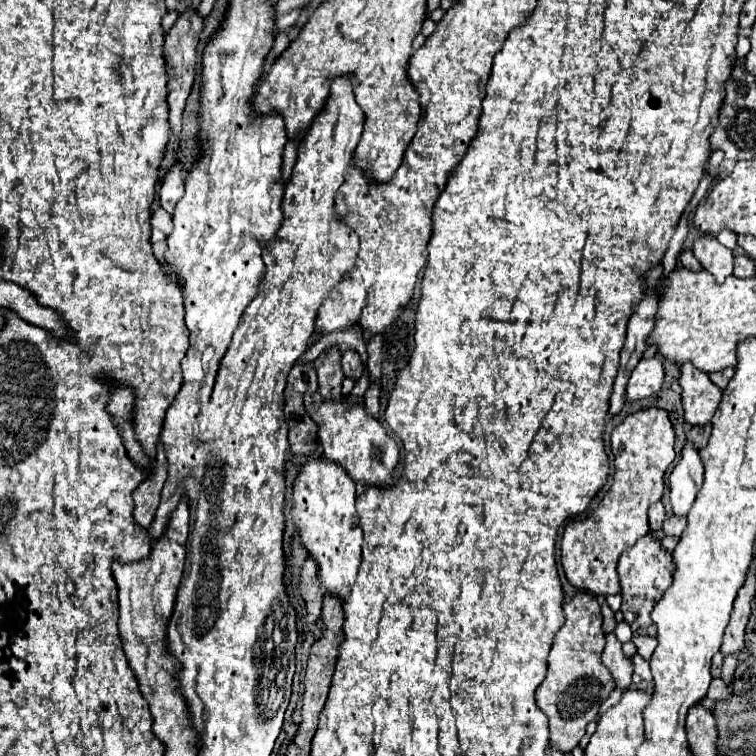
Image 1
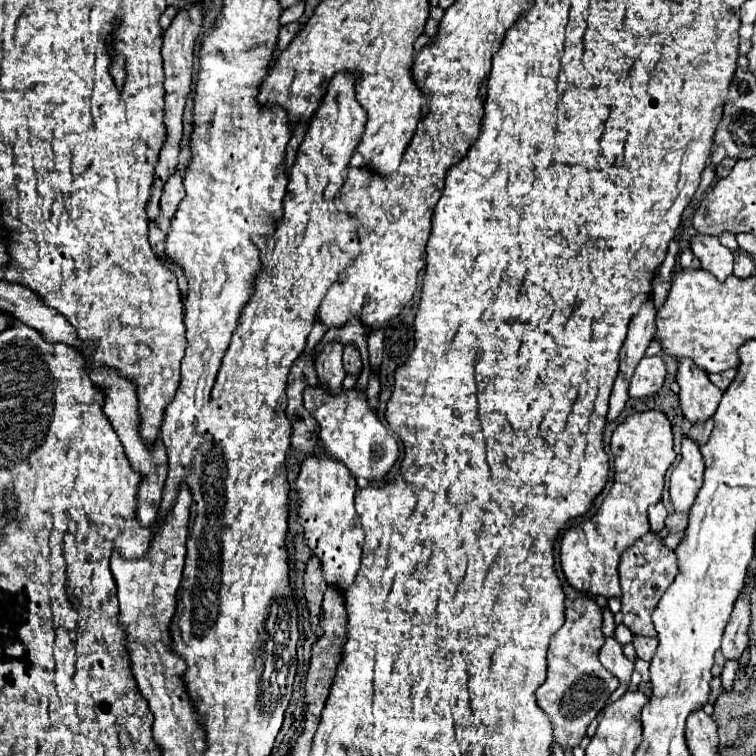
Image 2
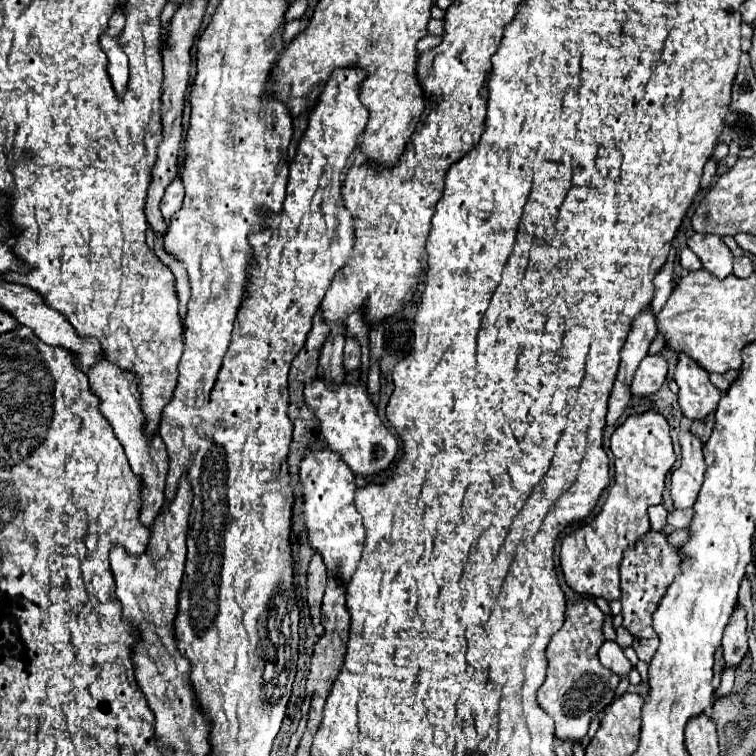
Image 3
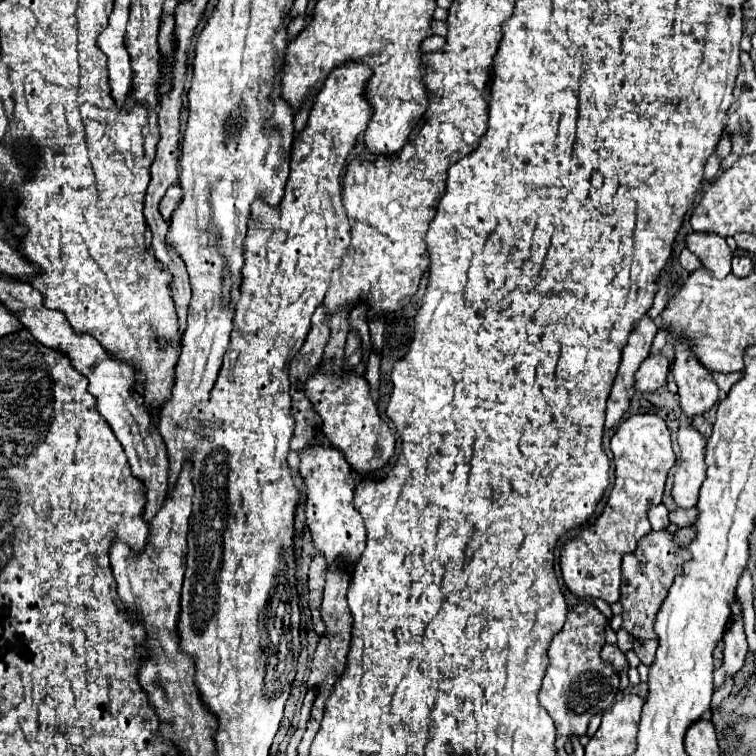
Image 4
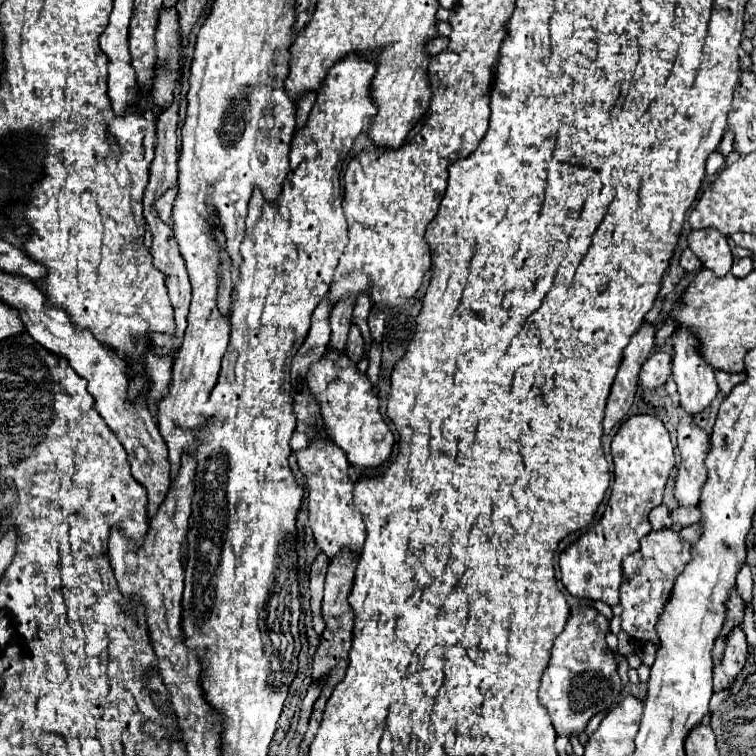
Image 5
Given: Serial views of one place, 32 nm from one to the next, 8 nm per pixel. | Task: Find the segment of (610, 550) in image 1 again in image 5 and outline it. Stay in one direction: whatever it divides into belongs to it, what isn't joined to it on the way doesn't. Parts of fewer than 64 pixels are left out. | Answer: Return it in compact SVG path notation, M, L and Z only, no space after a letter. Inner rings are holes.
M650 414L630 416L612 438L612 460L614 486L602 518L560 554L562 582L566 590L576 598L602 600L608 606L618 604L622 558L636 552L640 538L652 530L648 512L662 504L664 486L674 466L674 448L664 422Z

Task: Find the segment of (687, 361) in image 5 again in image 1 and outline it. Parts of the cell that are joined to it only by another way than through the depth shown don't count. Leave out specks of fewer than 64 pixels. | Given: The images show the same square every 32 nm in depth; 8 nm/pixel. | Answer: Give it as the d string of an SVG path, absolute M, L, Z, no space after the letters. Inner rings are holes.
M684 364L680 370L678 382L682 386L684 418L690 426L706 426L718 408L722 390L708 378L708 374L692 364Z

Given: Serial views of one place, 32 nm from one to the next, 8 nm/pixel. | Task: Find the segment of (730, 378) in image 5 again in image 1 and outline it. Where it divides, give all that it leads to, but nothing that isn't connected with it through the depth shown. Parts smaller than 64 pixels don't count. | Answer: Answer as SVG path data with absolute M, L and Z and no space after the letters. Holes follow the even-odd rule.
M724 368L724 370L718 370L718 372L710 374L710 380L712 380L718 388L722 388L722 390L724 390L732 376L734 376L734 368Z

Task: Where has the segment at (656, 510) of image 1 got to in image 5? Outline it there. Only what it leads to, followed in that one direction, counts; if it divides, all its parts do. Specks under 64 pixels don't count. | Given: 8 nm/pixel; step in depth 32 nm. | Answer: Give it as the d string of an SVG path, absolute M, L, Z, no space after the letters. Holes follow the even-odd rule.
M664 504L656 506L652 512L650 512L650 524L652 524L652 530L662 530L662 528L670 528L672 526L672 520L670 520L670 512Z

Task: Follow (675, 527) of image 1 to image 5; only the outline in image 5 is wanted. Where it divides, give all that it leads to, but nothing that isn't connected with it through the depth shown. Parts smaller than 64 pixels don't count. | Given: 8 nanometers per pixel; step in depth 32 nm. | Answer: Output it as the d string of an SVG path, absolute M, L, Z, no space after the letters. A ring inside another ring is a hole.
M694 506L694 508L676 508L676 510L672 510L670 512L670 516L672 516L672 520L676 522L676 524L680 524L680 526L690 526L690 524L696 524L698 520L700 520L700 512L698 512L698 508Z

